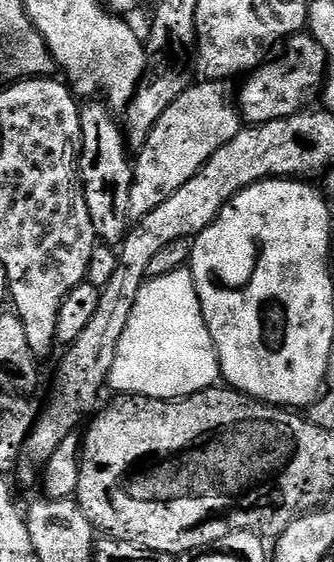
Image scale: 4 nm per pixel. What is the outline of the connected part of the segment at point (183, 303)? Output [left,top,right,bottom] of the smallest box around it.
[108,267,221,401]

